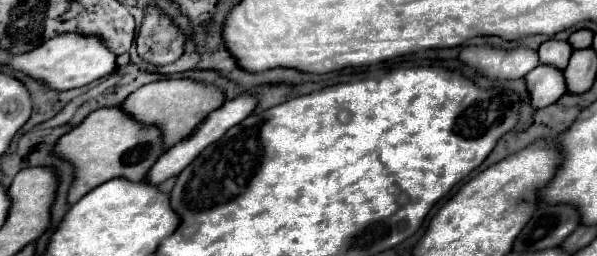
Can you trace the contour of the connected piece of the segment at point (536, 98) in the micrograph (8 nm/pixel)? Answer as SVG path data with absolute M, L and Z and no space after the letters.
M539 64L527 74L527 88L531 92L531 104L535 108L543 108L555 104L565 92L565 74L549 64Z

